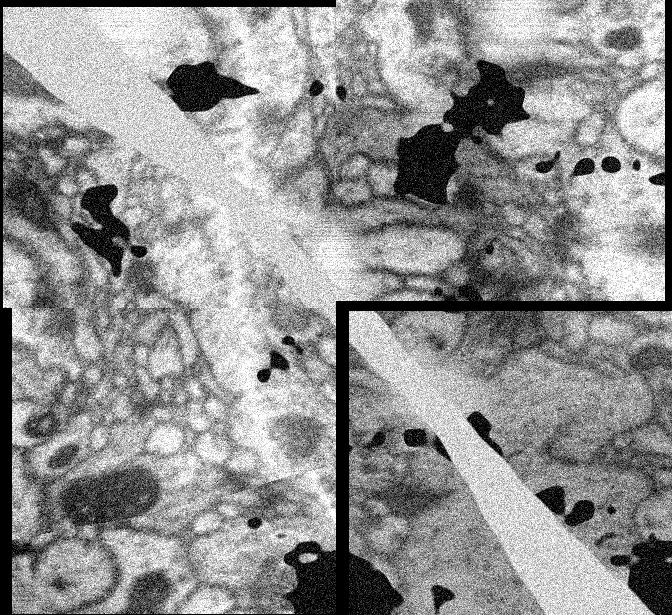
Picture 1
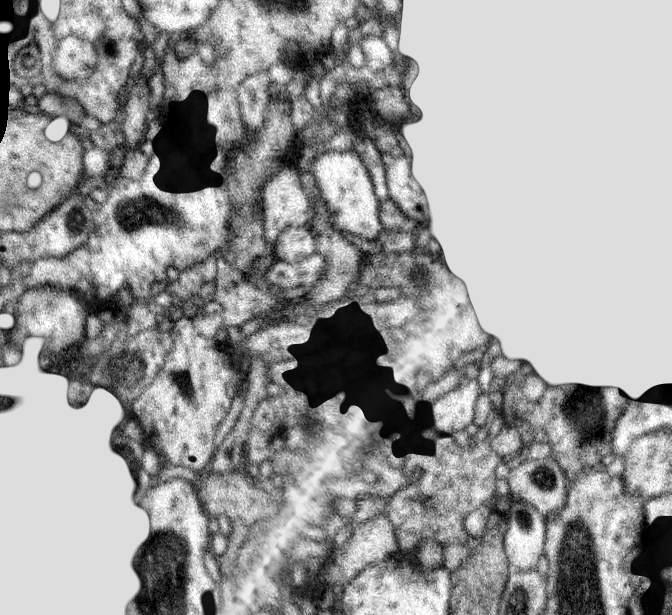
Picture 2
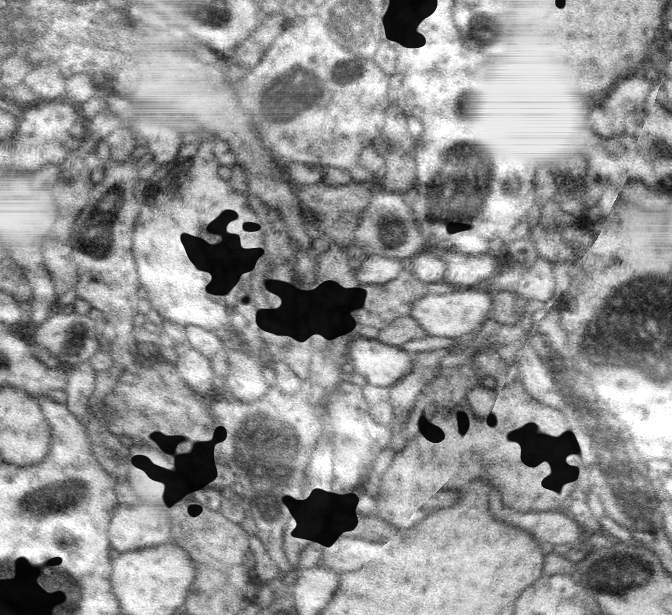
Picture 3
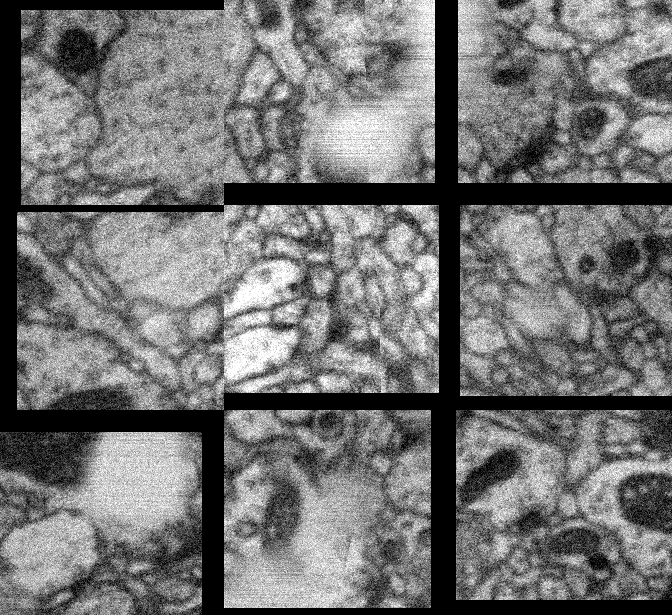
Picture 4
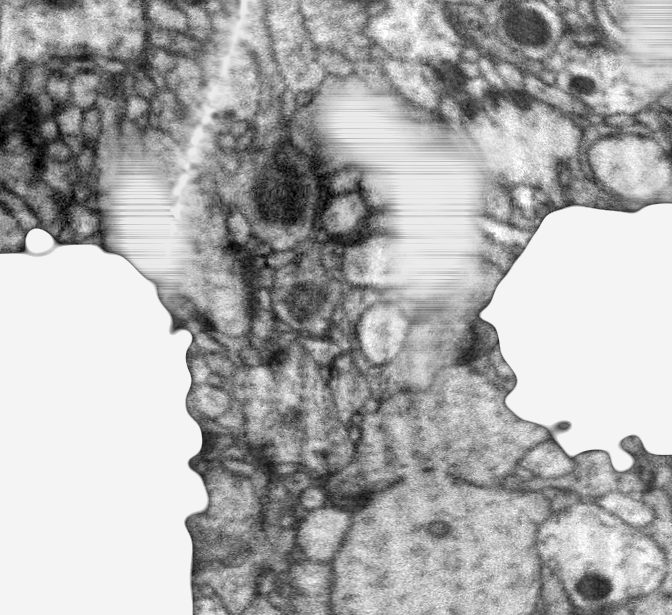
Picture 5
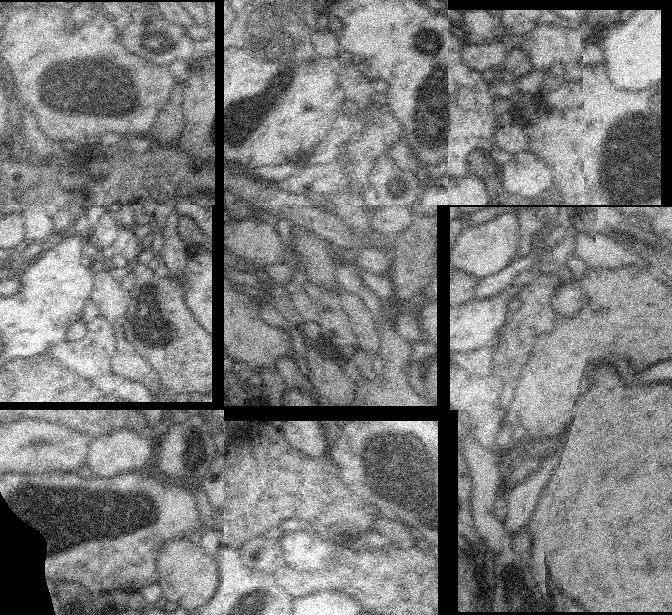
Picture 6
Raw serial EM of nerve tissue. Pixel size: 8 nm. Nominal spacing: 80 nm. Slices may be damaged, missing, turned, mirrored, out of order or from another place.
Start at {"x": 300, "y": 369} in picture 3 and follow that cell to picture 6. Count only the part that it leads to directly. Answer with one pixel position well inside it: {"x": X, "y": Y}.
{"x": 363, "y": 322}

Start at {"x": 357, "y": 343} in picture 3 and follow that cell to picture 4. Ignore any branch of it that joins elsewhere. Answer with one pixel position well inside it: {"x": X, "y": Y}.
{"x": 267, "y": 283}

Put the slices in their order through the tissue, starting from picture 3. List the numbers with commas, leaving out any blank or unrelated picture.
3, 6, 4, 2, 1, 5

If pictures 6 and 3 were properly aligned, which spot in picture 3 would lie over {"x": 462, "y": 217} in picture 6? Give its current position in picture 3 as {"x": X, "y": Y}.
{"x": 436, "y": 283}

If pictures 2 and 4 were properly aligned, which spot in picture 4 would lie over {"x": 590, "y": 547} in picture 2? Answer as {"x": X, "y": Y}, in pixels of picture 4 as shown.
{"x": 667, "y": 64}

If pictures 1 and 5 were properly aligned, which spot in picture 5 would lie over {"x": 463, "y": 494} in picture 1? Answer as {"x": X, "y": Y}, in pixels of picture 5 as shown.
{"x": 416, "y": 483}

